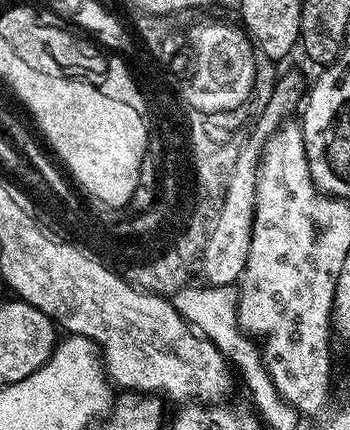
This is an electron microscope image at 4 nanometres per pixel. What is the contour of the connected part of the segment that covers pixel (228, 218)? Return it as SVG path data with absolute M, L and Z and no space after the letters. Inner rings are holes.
M281 74L276 80L268 104L255 120L256 135L248 139L248 144L239 148L238 162L229 177L229 187L226 189L225 204L214 223L211 224L203 252L198 260L198 275L210 287L230 287L244 274L246 257L250 253L252 244L252 222L256 216L256 176L260 165L260 157L264 144L279 131L288 115L297 107L302 99L300 79L296 75ZM300 99L300 100L299 100ZM288 115L288 116L287 116Z

